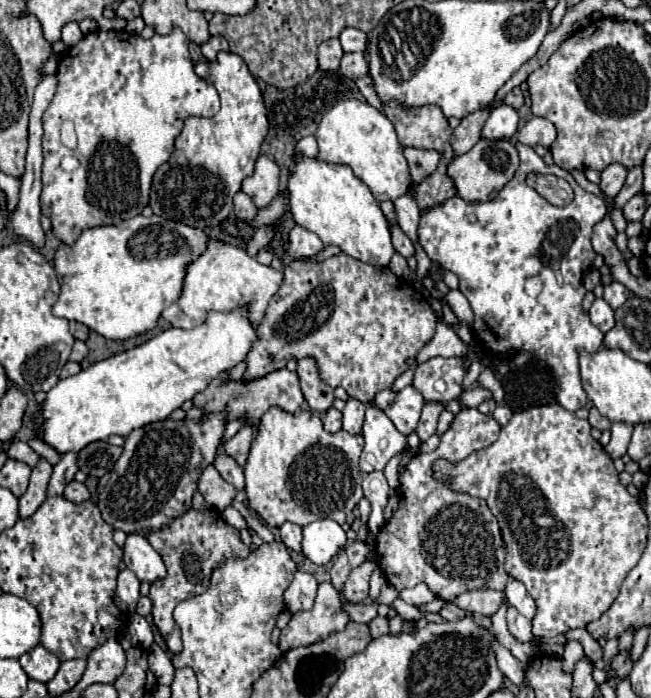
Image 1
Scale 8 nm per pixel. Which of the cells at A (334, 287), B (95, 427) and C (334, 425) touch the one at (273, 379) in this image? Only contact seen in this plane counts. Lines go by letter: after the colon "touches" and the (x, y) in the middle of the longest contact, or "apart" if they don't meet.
A: touches (262, 376)
B: touches (209, 385)
C: apart

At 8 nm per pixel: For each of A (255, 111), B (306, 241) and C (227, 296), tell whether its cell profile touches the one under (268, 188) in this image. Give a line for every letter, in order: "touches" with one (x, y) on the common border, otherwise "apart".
A: touches (250, 174)
B: apart
C: apart

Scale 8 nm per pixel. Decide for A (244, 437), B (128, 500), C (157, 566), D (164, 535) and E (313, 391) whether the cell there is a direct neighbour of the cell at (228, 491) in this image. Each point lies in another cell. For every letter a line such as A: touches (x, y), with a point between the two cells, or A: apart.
A: apart
B: touches (201, 473)
C: apart
D: touches (216, 509)
E: apart

